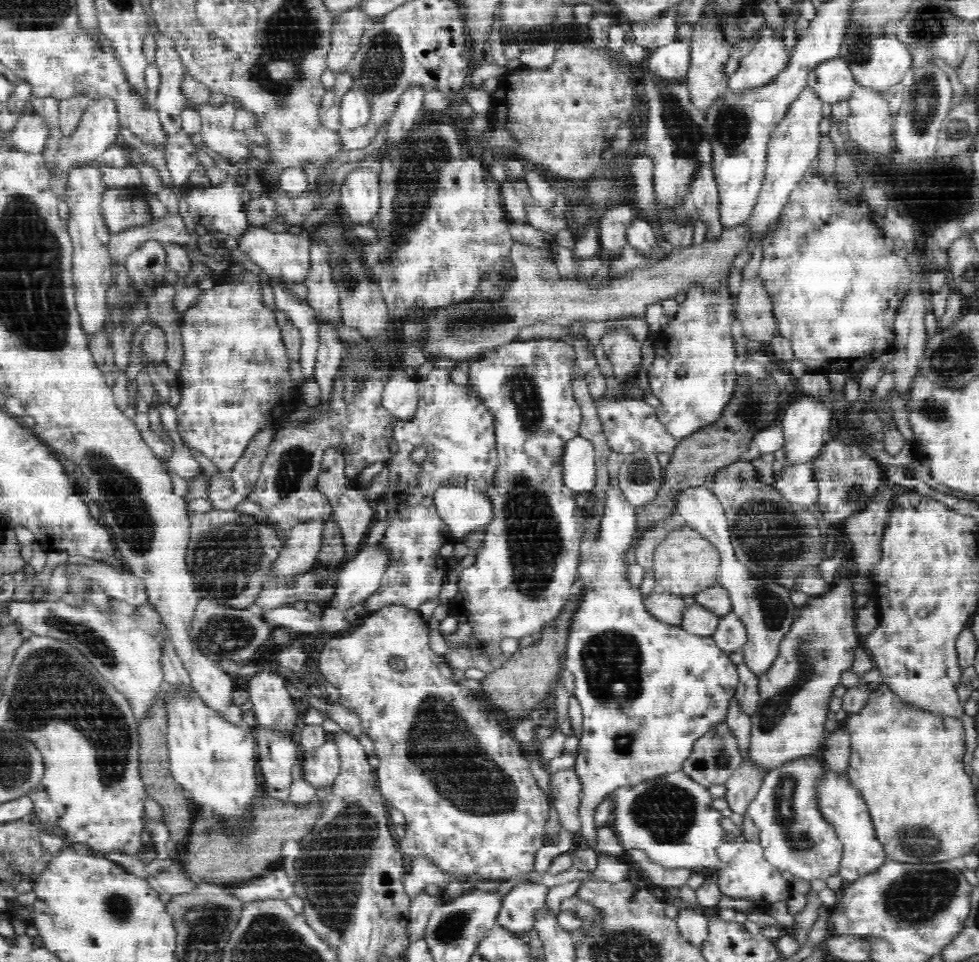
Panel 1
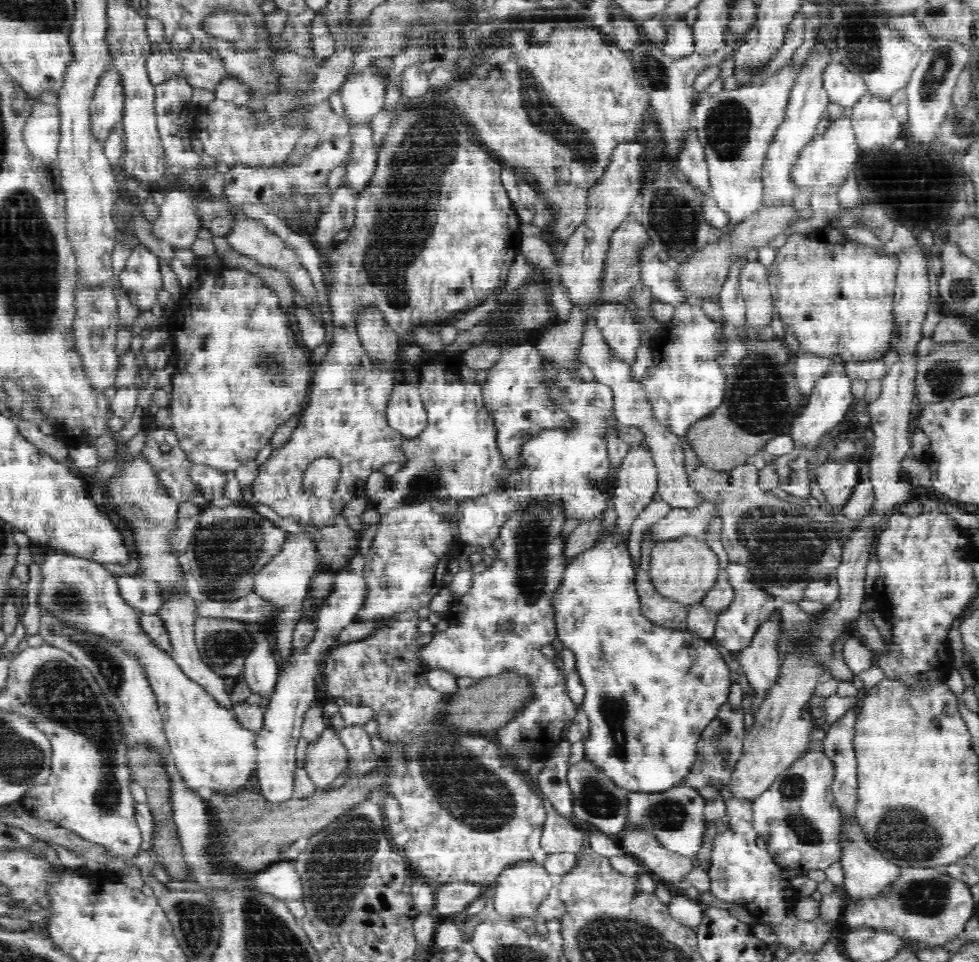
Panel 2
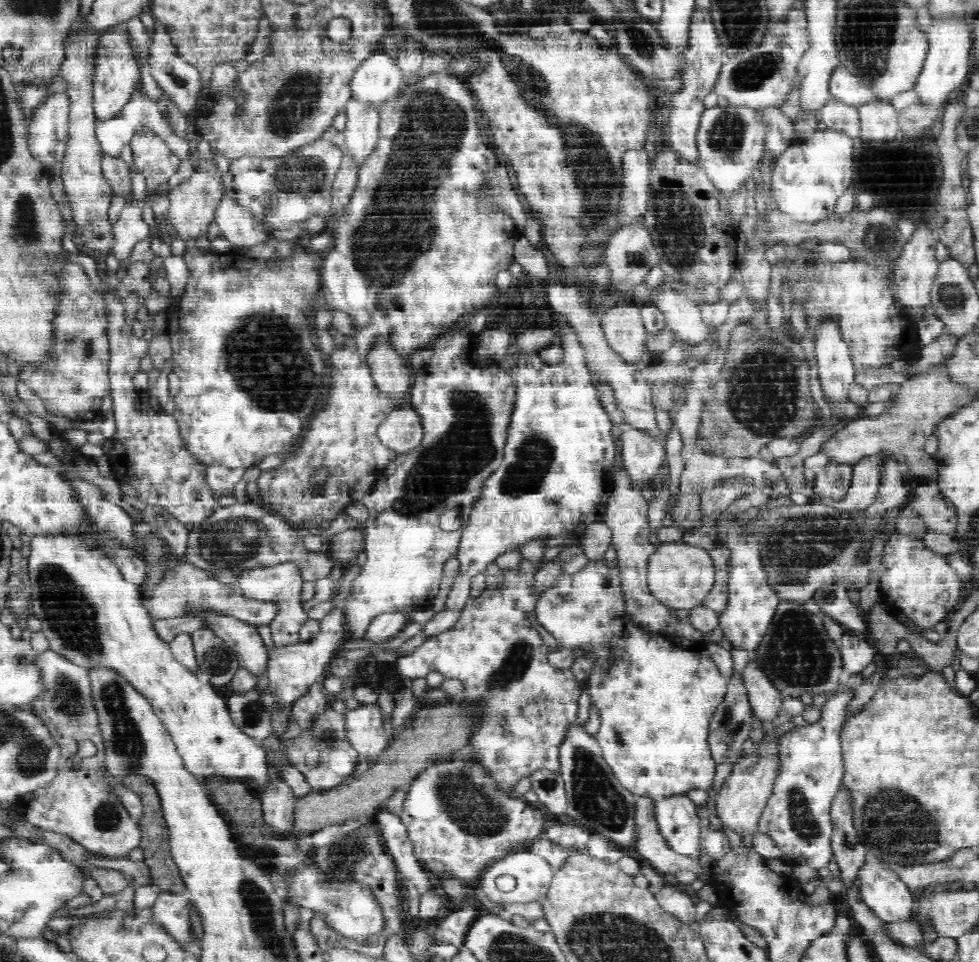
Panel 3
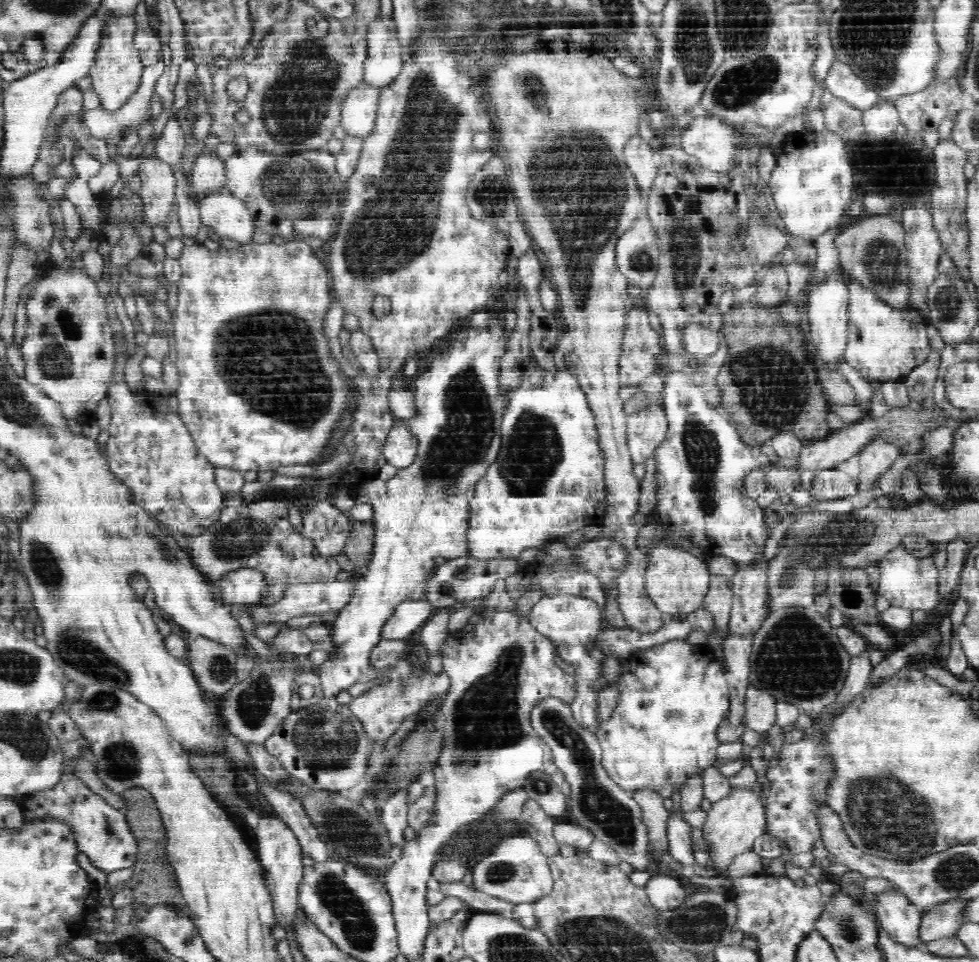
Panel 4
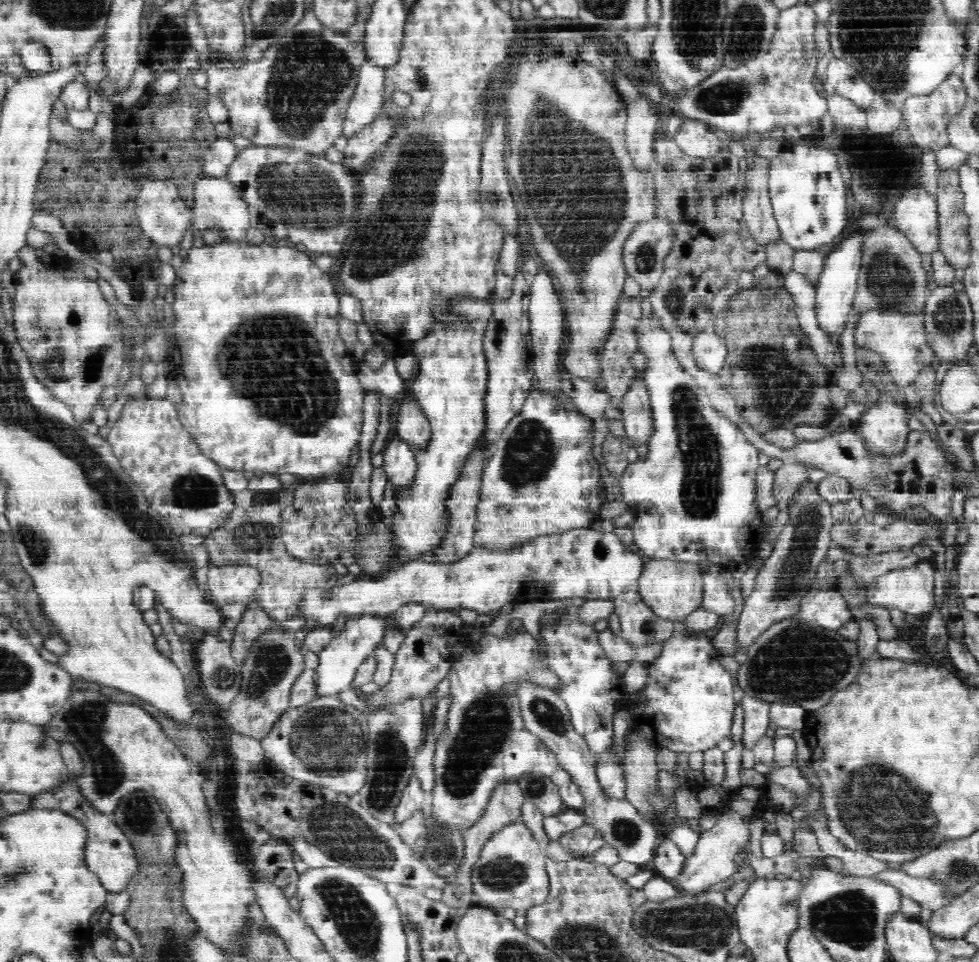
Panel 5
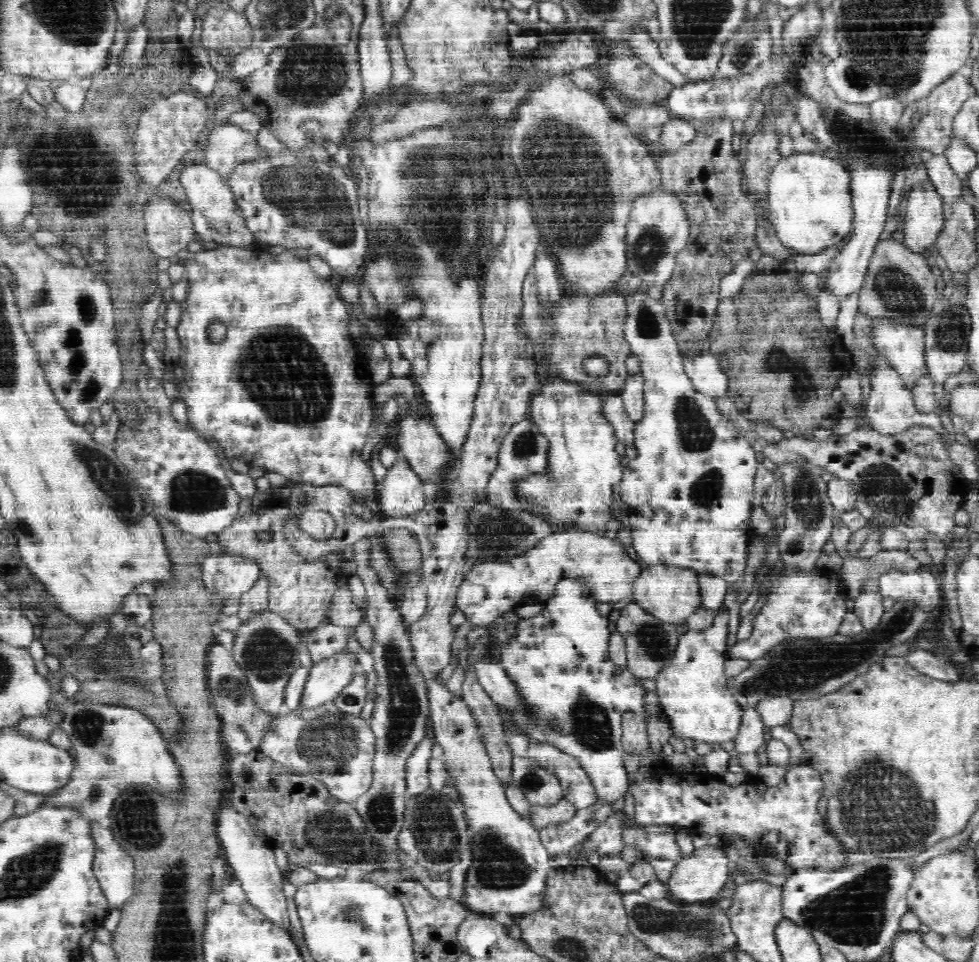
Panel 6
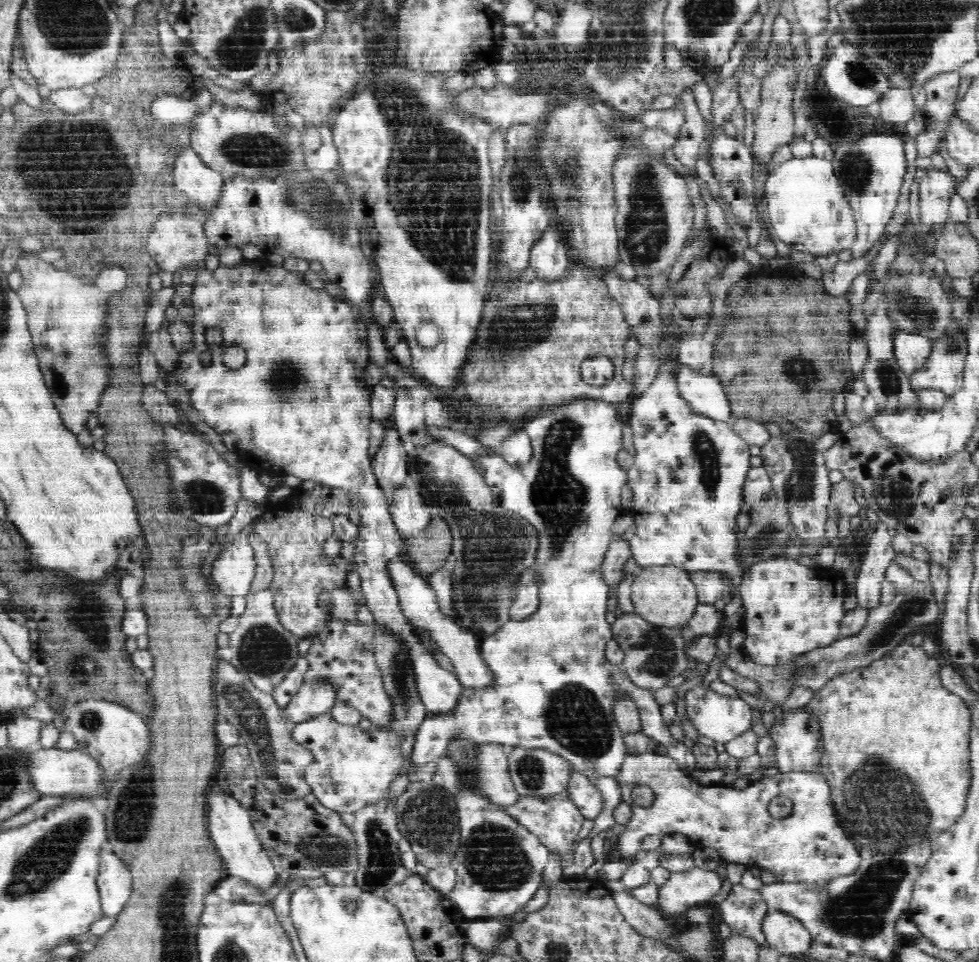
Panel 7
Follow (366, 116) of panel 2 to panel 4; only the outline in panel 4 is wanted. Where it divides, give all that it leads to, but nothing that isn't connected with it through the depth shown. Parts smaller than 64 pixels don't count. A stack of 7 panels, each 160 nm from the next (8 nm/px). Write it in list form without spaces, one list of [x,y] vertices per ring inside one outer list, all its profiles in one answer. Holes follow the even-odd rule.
[[[380,17],[368,32],[368,58],[361,83],[379,92],[392,88],[404,70],[400,44],[393,20]]]

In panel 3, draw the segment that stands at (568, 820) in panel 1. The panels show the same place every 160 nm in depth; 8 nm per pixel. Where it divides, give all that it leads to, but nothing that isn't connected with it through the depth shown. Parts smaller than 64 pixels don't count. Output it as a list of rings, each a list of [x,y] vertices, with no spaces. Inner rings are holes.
[[[560,768],[558,771],[539,769],[530,775],[530,779],[531,788],[541,802],[556,816],[563,815],[569,804]]]

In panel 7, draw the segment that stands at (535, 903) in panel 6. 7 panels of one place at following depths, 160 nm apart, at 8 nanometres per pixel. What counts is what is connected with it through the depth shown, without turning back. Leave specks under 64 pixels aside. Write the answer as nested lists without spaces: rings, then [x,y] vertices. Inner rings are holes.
[[[265,258],[263,260],[247,260],[242,259],[236,266],[216,266],[212,270],[208,270],[206,267],[198,271],[196,274],[196,280],[192,285],[192,297],[189,301],[189,304],[193,307],[195,311],[193,315],[193,320],[190,322],[190,343],[192,346],[190,348],[184,348],[179,353],[178,356],[178,365],[174,367],[173,371],[177,378],[177,381],[188,391],[189,398],[191,400],[191,406],[198,410],[198,414],[202,416],[204,422],[214,428],[218,434],[226,434],[226,432],[232,432],[238,442],[235,447],[235,452],[244,467],[251,468],[261,473],[267,473],[268,475],[276,475],[280,477],[285,476],[297,476],[302,481],[311,480],[315,484],[325,485],[335,488],[342,488],[346,490],[348,494],[348,499],[351,501],[352,510],[356,514],[360,514],[361,522],[360,526],[360,540],[358,540],[355,545],[355,554],[354,560],[352,561],[356,567],[359,575],[361,576],[361,590],[365,595],[367,600],[366,606],[371,610],[375,620],[380,623],[380,625],[386,625],[390,627],[392,631],[400,631],[406,639],[407,646],[409,646],[409,651],[412,655],[412,660],[415,666],[415,673],[417,678],[417,689],[422,699],[422,702],[425,704],[427,713],[436,717],[445,717],[448,715],[453,715],[455,713],[456,707],[459,706],[459,700],[465,691],[465,688],[461,685],[459,678],[454,672],[450,672],[443,667],[438,665],[436,658],[432,655],[428,655],[424,651],[424,647],[420,645],[419,638],[416,636],[416,629],[413,628],[408,622],[407,618],[403,615],[399,596],[395,587],[395,584],[392,580],[392,573],[390,573],[390,564],[394,560],[398,560],[403,557],[403,545],[402,545],[402,535],[395,528],[393,521],[391,520],[391,515],[389,514],[389,502],[388,494],[383,492],[383,489],[380,487],[380,482],[373,471],[372,463],[368,458],[368,446],[369,446],[369,428],[370,423],[373,421],[372,411],[371,411],[371,396],[372,396],[372,384],[368,384],[366,380],[366,368],[370,362],[369,350],[364,348],[360,342],[358,336],[358,321],[356,321],[354,315],[352,314],[352,304],[347,300],[340,298],[337,295],[337,291],[330,289],[327,291],[316,290],[316,288],[310,288],[308,284],[302,282],[302,276],[296,271],[290,271],[282,266],[274,266],[269,263]],[[208,326],[219,326],[224,329],[225,332],[225,341],[224,348],[211,349],[205,346],[204,340],[204,330]],[[230,346],[238,346],[246,352],[246,362],[242,368],[228,368],[224,365],[224,350],[230,348]],[[202,356],[208,356],[208,362],[202,362]],[[454,734],[444,750],[444,756],[452,761],[459,777],[454,796],[461,832],[461,843],[456,851],[458,883],[448,896],[470,920],[482,916],[509,920],[543,885],[549,850],[538,836],[508,814],[506,807],[492,802],[491,796],[477,786],[479,750],[487,744]]]

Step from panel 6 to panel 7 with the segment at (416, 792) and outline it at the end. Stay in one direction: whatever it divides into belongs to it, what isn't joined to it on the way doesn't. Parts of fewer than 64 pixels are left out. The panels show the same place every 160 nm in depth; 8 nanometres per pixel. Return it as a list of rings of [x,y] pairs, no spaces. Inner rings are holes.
[[[572,398],[558,404],[545,405],[523,422],[535,452],[533,459],[525,467],[506,466],[501,463],[499,454],[481,460],[484,467],[483,477],[490,486],[496,503],[511,514],[516,513],[528,520],[539,533],[537,562],[543,576],[538,585],[540,606],[526,620],[510,620],[494,635],[488,635],[481,642],[481,655],[496,673],[496,684],[482,690],[465,689],[453,715],[428,715],[415,734],[409,760],[412,768],[422,768],[428,762],[438,760],[444,756],[448,740],[454,734],[461,734],[474,742],[497,742],[509,748],[520,746],[525,749],[545,749],[569,760],[576,771],[584,773],[596,785],[602,797],[602,808],[594,818],[591,832],[574,849],[574,864],[562,869],[563,877],[576,879],[581,879],[585,871],[594,864],[590,847],[592,838],[597,834],[603,835],[608,828],[614,826],[614,811],[623,803],[620,772],[629,753],[624,743],[624,733],[614,716],[613,710],[618,701],[632,700],[641,718],[643,734],[653,737],[656,744],[666,746],[667,755],[676,761],[680,770],[690,775],[698,769],[692,749],[674,739],[665,727],[660,715],[660,705],[654,699],[654,690],[634,684],[625,667],[612,664],[605,653],[606,645],[613,635],[611,625],[605,619],[608,587],[602,581],[599,567],[614,539],[611,530],[618,515],[622,514],[621,493],[627,485],[626,470],[619,465],[617,459],[623,447],[622,425],[616,421],[615,405],[596,398]]]

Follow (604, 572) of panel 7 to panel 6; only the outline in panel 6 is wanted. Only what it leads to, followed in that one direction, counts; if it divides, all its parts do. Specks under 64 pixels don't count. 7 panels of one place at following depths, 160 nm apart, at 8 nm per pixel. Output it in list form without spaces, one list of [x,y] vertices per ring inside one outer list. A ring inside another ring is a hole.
[[[579,527],[558,528],[555,532],[544,536],[540,541],[536,542],[533,548],[530,548],[522,555],[512,558],[512,560],[487,559],[468,563],[462,582],[460,582],[460,586],[456,590],[454,606],[464,612],[467,620],[474,627],[484,626],[492,623],[495,618],[502,616],[504,612],[510,612],[510,610],[516,612],[525,603],[549,601],[554,598],[559,584],[566,579],[578,583],[578,587],[582,589],[584,597],[596,602],[614,603],[633,596],[635,580],[640,576],[643,569],[643,564],[632,560],[626,548],[613,535],[600,535],[584,531]]]

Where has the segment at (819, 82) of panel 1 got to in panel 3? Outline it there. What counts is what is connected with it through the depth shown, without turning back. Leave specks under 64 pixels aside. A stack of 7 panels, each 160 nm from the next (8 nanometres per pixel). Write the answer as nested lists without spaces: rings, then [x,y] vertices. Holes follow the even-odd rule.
[[[838,65],[832,72],[829,81],[829,94],[846,104],[858,107],[864,102],[870,102],[876,97],[874,92],[860,79],[852,74],[844,65]]]

